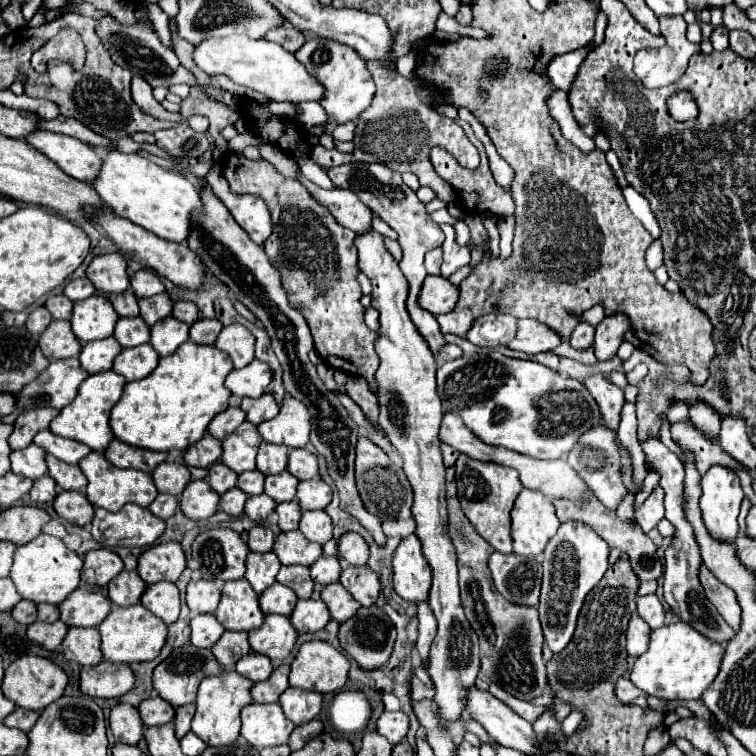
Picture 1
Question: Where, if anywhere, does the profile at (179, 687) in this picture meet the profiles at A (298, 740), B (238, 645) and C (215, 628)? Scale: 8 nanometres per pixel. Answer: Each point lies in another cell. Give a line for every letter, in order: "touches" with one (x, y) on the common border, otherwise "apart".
A: apart
B: touches (216, 659)
C: touches (197, 646)

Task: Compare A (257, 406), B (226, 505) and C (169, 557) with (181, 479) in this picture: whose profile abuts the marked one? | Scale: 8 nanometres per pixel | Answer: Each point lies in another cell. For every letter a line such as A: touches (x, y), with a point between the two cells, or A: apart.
A: apart
B: apart
C: apart

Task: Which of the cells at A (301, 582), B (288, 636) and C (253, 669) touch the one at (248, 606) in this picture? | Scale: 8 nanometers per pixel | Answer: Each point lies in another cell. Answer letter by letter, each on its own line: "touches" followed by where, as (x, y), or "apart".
A: apart
B: touches (259, 626)
C: apart

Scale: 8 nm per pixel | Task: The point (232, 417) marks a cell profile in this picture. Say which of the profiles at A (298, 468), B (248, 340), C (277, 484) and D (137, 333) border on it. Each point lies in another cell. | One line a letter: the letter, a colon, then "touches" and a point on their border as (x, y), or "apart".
A: apart
B: apart
C: apart
D: apart

